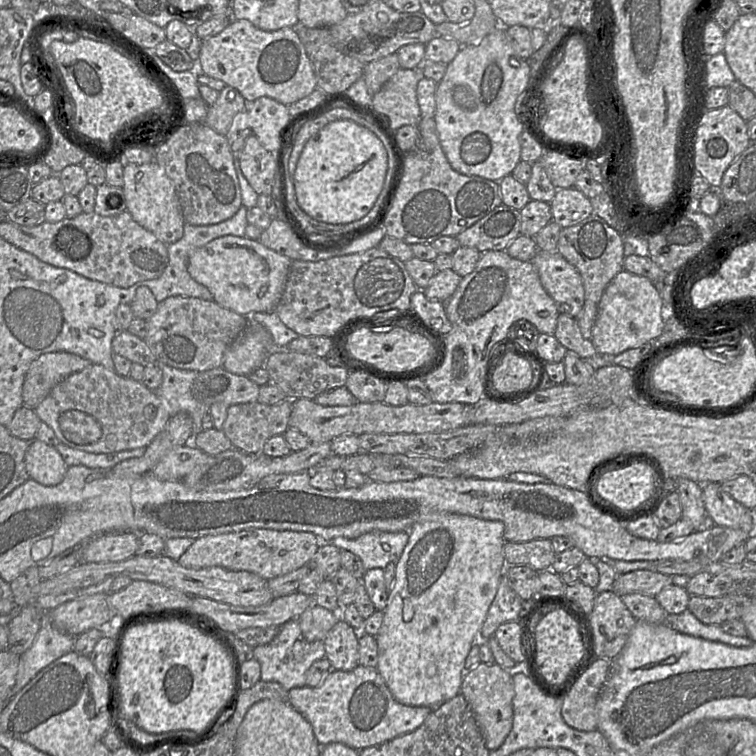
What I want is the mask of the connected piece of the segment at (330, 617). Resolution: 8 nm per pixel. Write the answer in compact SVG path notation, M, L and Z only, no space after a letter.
M312 604L299 617L298 622L305 640L324 641L328 631L340 620L339 612L332 612Z

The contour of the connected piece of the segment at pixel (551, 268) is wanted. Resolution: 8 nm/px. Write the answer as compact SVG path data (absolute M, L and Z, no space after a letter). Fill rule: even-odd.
M538 250L531 261L542 286L556 303L560 314L577 317L585 302L583 281L578 270L556 252Z

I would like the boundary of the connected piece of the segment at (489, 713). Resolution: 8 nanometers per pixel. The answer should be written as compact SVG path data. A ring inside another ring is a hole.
M481 662L472 671L466 671L460 693L467 700L474 718L484 737L486 747L498 749L510 733L513 724L513 698L515 695L512 675L496 663Z

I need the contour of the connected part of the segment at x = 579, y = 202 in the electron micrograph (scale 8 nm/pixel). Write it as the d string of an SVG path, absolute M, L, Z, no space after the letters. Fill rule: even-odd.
M575 187L557 189L550 206L552 220L562 228L577 225L593 213L591 200Z

